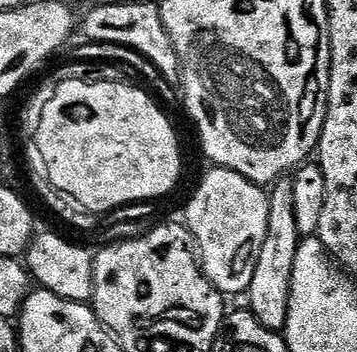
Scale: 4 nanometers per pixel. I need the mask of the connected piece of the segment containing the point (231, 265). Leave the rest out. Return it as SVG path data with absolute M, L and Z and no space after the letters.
M217 167L211 170L187 203L184 224L194 235L202 274L219 293L231 295L249 290L252 275L256 275L256 263L268 235L270 199L263 186L254 185L236 171Z

